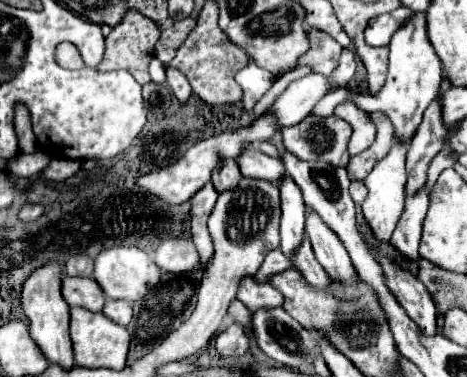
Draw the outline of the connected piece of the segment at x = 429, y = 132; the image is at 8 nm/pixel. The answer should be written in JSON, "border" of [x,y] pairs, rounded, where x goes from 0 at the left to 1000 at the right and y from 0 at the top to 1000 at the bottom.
{"border":[[[938,263],[912,289],[908,321],[895,337],[895,353],[878,374],[869,411],[869,517],[887,517],[912,485],[912,448],[929,411],[946,395],[946,363],[955,363],[955,337],[942,321]]]}

